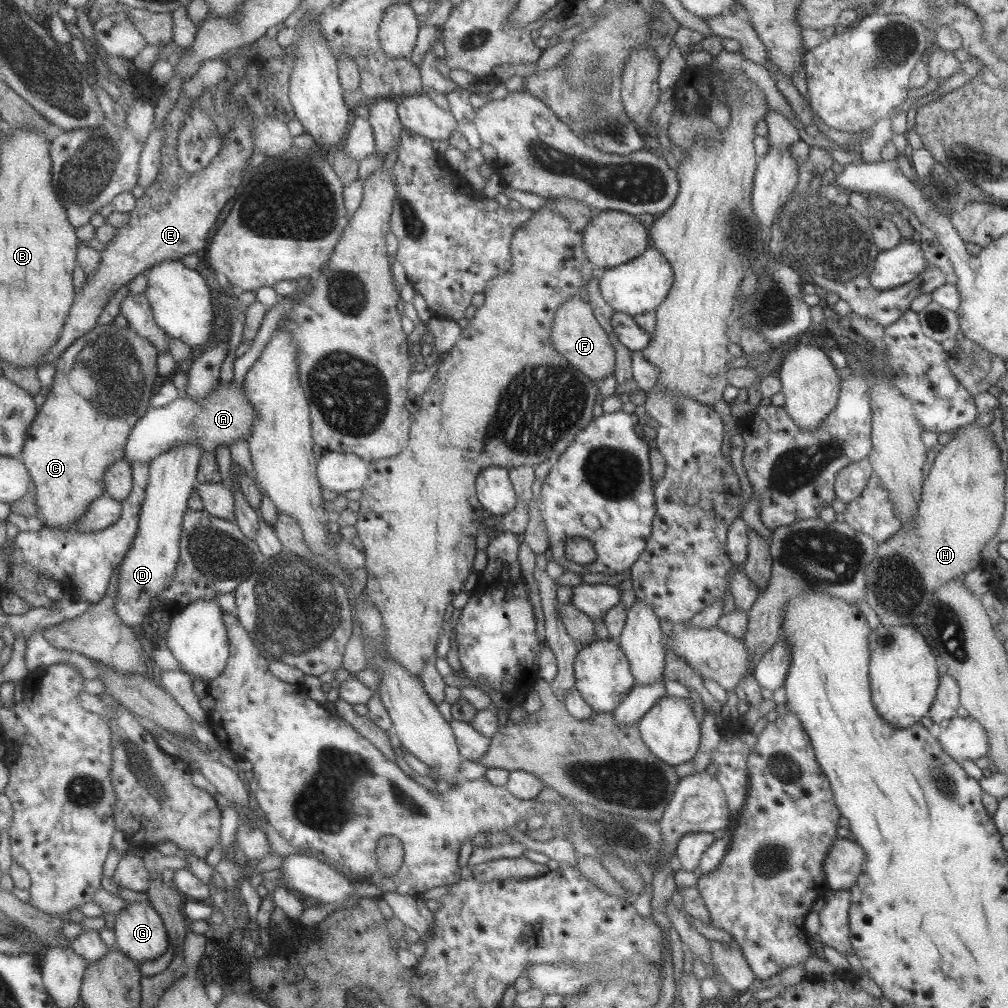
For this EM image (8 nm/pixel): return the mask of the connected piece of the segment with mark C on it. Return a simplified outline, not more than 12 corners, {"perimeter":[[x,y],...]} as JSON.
{"perimeter":[[96,324],[53,362],[20,457],[43,526],[104,493],[159,382]]}

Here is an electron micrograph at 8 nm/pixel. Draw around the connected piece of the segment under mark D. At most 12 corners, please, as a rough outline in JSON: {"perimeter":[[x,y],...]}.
{"perimeter":[[203,451],[152,458],[114,611],[141,624],[170,586]]}

